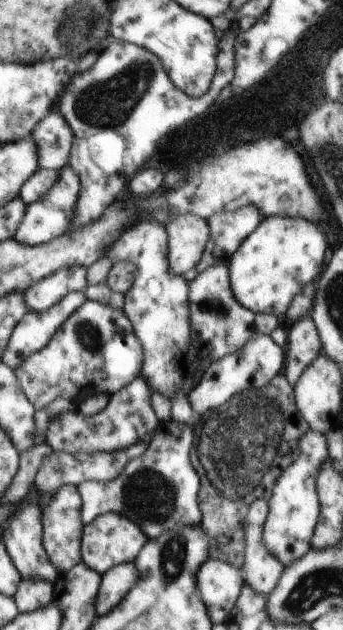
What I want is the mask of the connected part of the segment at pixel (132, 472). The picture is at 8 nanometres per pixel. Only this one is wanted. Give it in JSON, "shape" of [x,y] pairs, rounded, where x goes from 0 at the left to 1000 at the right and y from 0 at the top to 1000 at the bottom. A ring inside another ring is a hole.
{"shape":[[[516,668],[464,670],[429,717],[385,727],[347,756],[312,765],[242,763],[222,773],[239,790],[242,832],[306,814],[341,814],[385,825],[440,857],[484,841],[592,833],[574,800],[583,759],[554,732],[563,679]]]}

